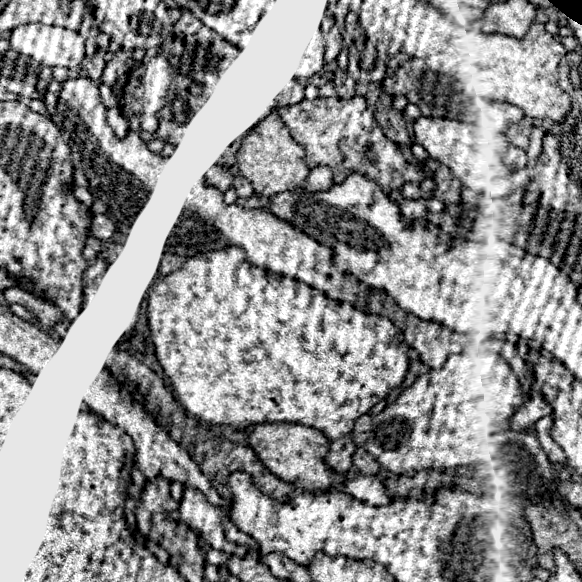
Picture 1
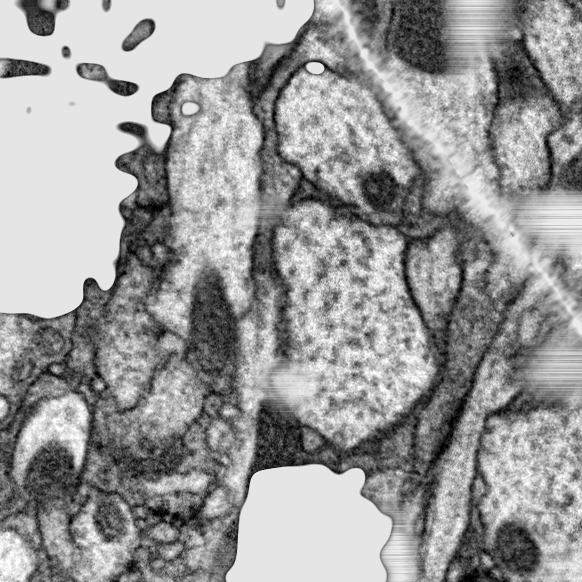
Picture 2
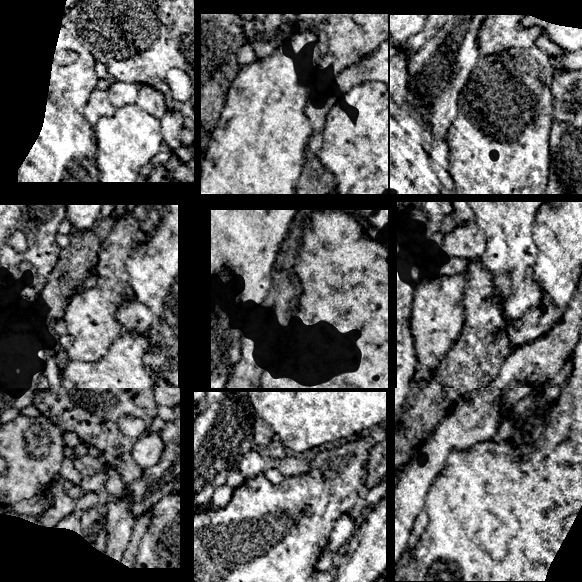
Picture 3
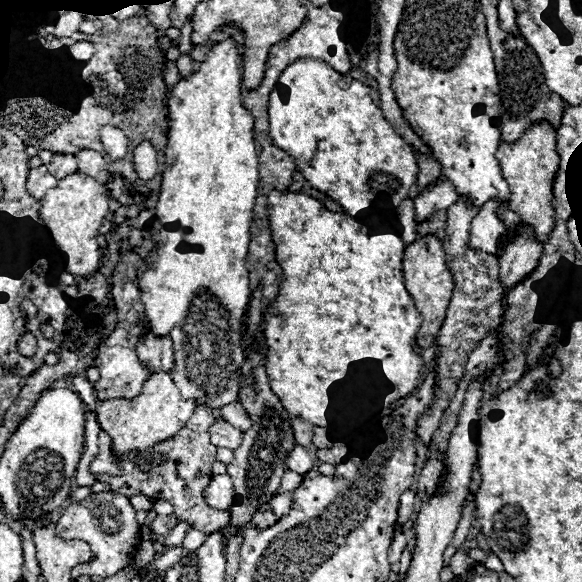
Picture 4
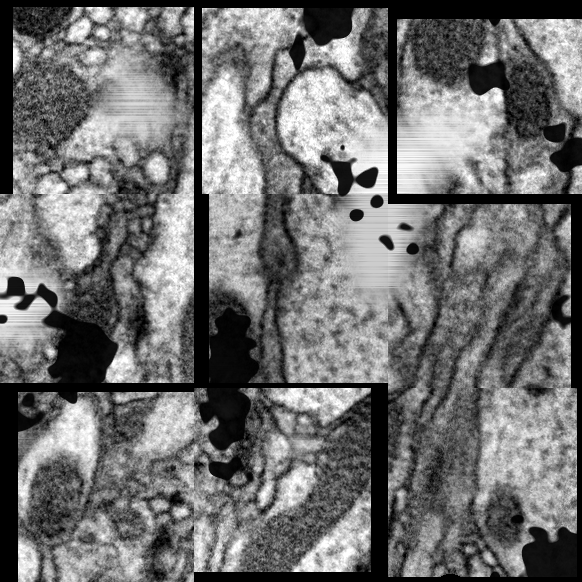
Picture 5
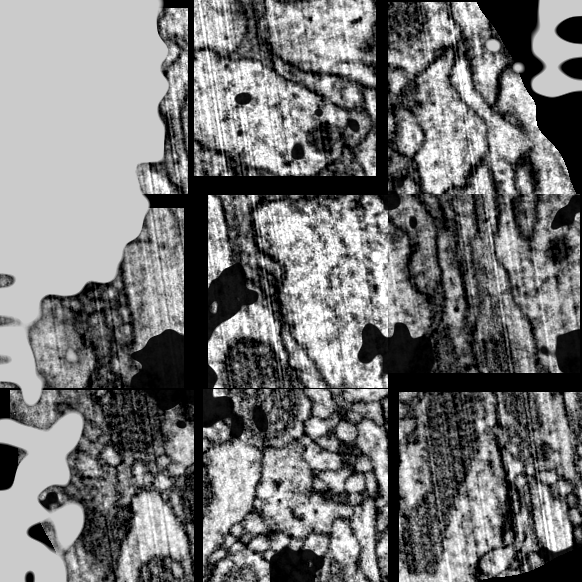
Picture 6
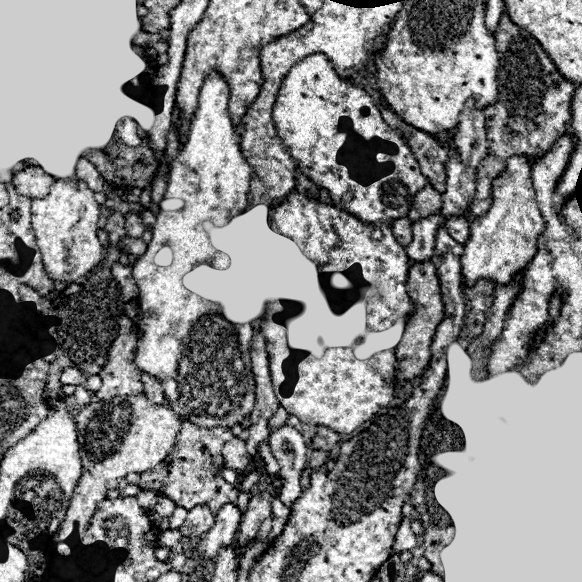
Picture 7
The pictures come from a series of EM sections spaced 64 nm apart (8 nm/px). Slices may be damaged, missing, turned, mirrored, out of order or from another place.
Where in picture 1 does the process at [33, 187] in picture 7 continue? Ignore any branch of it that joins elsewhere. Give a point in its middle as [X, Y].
[500, 115]

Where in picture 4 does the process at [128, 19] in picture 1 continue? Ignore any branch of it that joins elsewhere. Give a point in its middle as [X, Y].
[107, 521]

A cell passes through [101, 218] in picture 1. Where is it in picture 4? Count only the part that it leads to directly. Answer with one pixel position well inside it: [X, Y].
[302, 462]

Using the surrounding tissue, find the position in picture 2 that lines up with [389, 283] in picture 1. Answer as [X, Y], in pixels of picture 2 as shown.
[240, 249]

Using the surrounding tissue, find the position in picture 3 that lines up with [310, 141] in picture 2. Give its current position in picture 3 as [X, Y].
[353, 156]

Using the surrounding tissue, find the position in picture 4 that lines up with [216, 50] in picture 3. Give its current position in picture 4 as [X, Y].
[144, 68]

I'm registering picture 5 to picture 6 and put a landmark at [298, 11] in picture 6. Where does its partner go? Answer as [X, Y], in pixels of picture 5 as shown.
[433, 83]

